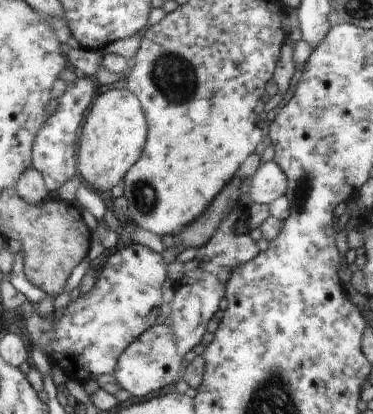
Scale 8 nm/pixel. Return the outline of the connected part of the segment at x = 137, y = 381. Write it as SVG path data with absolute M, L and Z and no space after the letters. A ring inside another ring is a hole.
M164 322L154 325L145 331L136 342L132 342L126 347L124 353L118 358L118 369L113 373L114 379L122 389L126 389L134 397L148 395L150 391L154 393L180 379L178 371L186 369L187 366L185 361L180 365L180 359L183 357L176 353L176 341L170 331L170 324ZM166 367L168 367L168 373L166 373Z

